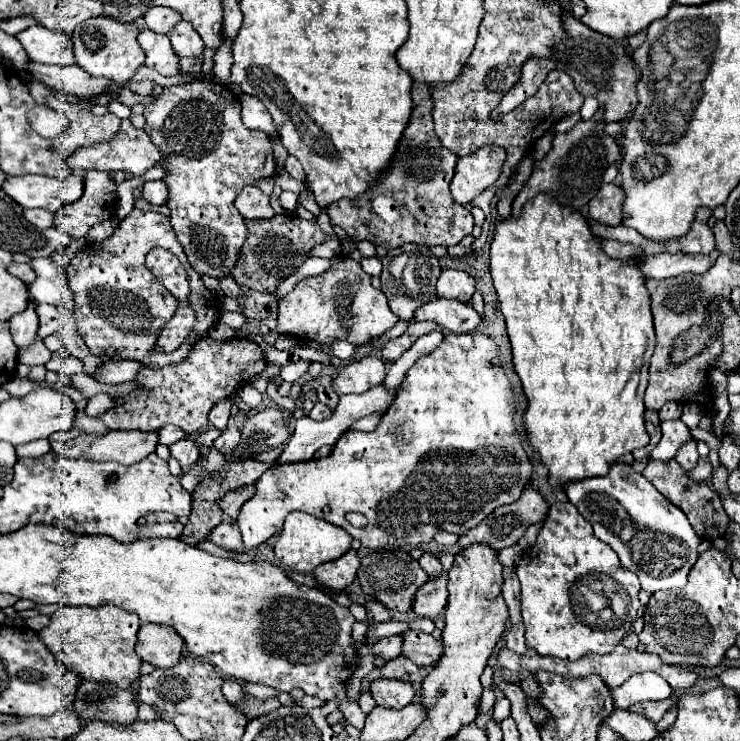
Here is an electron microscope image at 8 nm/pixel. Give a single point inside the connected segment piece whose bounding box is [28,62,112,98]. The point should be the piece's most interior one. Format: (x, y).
(71, 79)

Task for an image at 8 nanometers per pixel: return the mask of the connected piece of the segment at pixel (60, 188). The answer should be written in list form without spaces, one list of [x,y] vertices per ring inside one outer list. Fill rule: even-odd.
[[[8,176],[2,190],[22,208],[46,208],[56,214],[64,204],[72,204],[82,196],[82,176],[50,178],[50,176]]]

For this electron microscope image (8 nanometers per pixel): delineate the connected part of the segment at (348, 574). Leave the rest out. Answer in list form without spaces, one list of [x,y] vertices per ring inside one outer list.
[[[348,550],[344,556],[340,556],[334,562],[324,562],[318,568],[312,570],[312,576],[320,580],[320,584],[334,588],[334,590],[344,590],[346,586],[352,584],[356,578],[356,572],[360,568],[360,560],[354,550]]]

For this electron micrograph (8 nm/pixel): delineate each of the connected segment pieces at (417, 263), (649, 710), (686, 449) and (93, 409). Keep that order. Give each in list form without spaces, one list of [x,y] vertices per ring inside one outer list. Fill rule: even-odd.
[[[404,244],[402,248],[388,250],[388,254],[382,258],[382,266],[384,266],[382,274],[380,274],[382,292],[386,294],[392,312],[400,320],[410,322],[414,318],[416,308],[420,308],[424,302],[430,302],[432,298],[436,298],[436,280],[438,280],[442,270],[440,270],[438,258],[430,252],[430,248],[418,246],[418,244]],[[398,258],[400,258],[400,262],[398,262],[400,268],[390,270],[392,262],[398,260]]]
[[[672,694],[668,700],[662,700],[662,702],[642,702],[642,704],[636,704],[634,708],[630,708],[630,710],[636,712],[636,714],[646,716],[650,722],[658,724],[658,722],[662,720],[662,716],[666,714],[666,710],[668,710],[670,706],[674,706],[676,702],[678,702],[678,698]]]
[[[688,440],[680,450],[678,456],[674,458],[678,464],[682,464],[684,470],[692,470],[698,462],[698,452],[696,452],[696,440]]]
[[[94,394],[88,400],[86,416],[102,416],[106,414],[106,410],[112,410],[112,408],[116,408],[116,400],[110,394]]]

